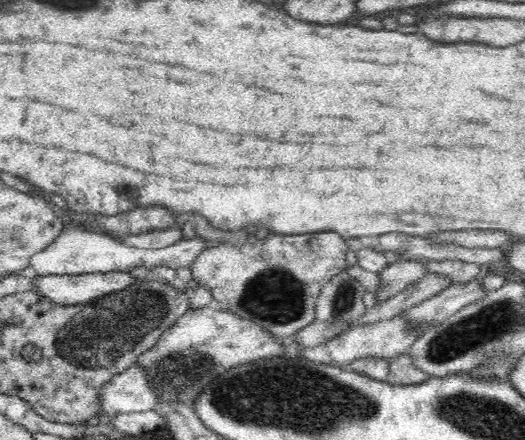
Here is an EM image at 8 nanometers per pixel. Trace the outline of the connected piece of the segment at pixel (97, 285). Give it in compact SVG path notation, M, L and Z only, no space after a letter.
M99 272L77 276L39 275L32 282L32 288L55 304L75 305L89 303L107 293L123 290L137 281L141 280L135 279L129 272Z

